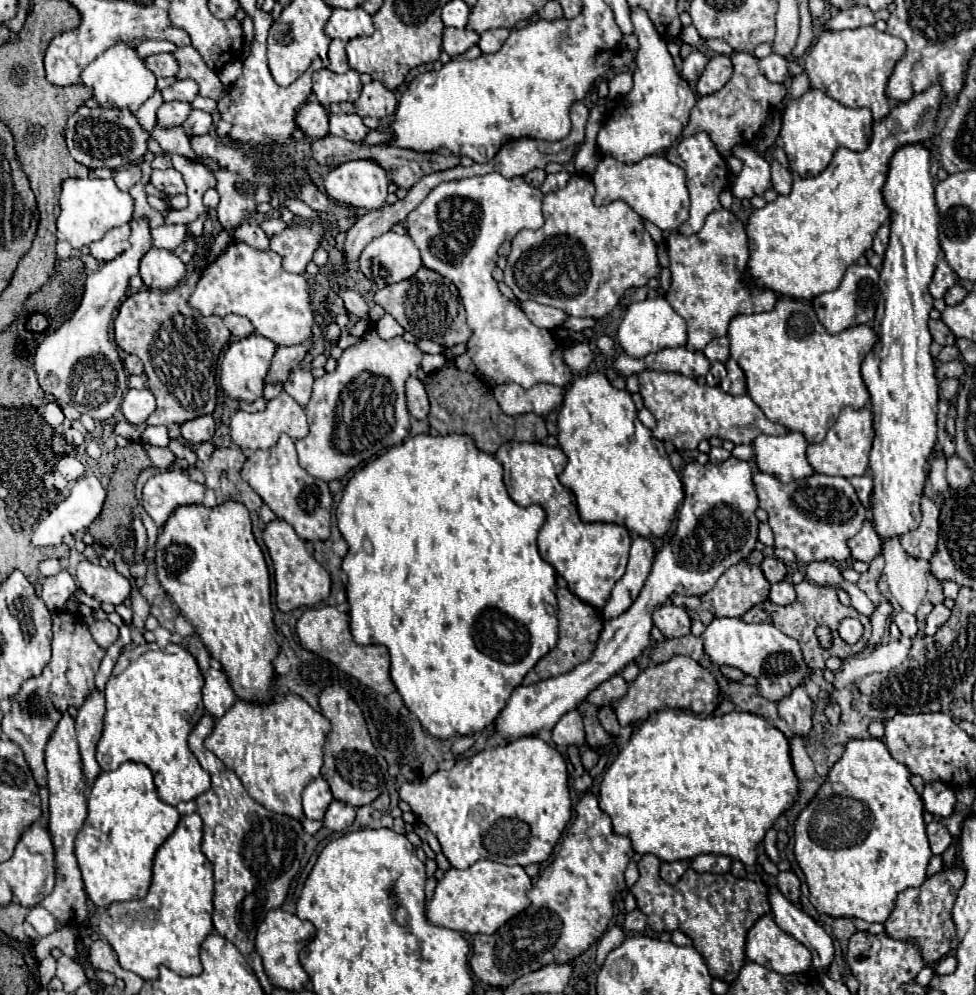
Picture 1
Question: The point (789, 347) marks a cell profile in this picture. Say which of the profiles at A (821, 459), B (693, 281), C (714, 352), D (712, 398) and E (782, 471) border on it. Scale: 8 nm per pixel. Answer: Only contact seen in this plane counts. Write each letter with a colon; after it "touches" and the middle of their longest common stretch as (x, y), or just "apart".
A: touches (836, 420)
B: touches (751, 314)
C: touches (729, 345)
D: touches (763, 411)
E: touches (801, 434)

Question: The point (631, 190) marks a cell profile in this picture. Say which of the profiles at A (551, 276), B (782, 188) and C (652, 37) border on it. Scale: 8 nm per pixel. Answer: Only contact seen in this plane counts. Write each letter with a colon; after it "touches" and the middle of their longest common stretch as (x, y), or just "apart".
A: touches (613, 201)
B: apart
C: touches (631, 164)

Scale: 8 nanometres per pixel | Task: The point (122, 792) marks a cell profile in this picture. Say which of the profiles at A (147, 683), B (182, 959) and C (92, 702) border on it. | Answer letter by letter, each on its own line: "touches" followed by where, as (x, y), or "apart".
A: touches (151, 774)
B: touches (151, 869)
C: touches (94, 780)

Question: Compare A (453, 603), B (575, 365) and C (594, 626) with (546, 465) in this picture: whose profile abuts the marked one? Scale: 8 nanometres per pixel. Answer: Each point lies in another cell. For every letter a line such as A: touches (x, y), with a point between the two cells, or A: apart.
A: touches (527, 505)
B: apart
C: touches (583, 601)

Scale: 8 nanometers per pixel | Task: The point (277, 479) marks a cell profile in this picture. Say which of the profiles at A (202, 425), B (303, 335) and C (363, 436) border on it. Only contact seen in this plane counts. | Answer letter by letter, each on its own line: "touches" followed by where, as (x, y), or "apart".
A: apart
B: apart
C: touches (304, 468)

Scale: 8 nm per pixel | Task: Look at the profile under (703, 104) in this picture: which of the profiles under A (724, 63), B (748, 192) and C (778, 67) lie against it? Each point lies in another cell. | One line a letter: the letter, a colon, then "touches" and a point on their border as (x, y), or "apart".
A: touches (725, 83)
B: touches (737, 145)
C: touches (767, 78)

